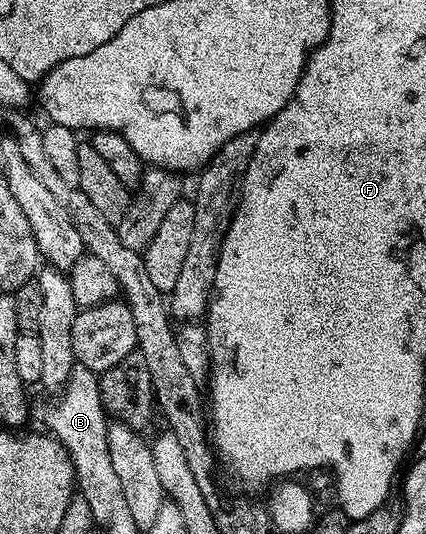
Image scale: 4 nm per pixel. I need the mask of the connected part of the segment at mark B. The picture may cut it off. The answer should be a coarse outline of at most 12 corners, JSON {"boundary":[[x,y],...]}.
{"boundary":[[76,362],[48,430],[85,501],[116,476],[98,374]]}

